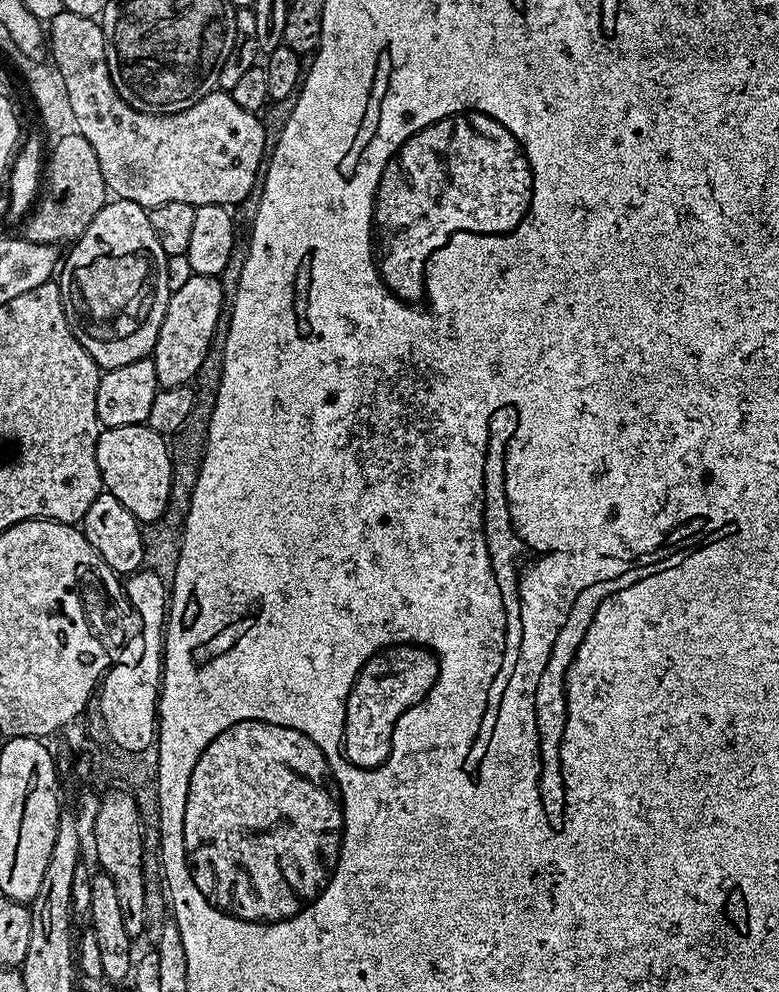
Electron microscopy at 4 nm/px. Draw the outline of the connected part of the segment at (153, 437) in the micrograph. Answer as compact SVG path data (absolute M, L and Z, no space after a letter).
M147 424L104 428L98 438L96 457L104 488L118 498L126 510L130 510L134 519L147 526L162 518L170 498L172 481L172 454L165 437Z

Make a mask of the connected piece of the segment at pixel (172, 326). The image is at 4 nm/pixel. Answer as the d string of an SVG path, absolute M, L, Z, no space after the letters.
M193 274L190 282L185 282L179 290L169 295L166 314L150 357L160 388L183 388L195 381L214 334L214 322L218 322L218 310L222 307L225 307L222 286L215 276Z

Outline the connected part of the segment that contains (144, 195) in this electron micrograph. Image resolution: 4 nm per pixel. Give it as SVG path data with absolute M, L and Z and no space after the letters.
M67 10L59 12L46 28L46 44L52 47L52 55L50 60L56 64L61 72L61 82L64 84L65 90L68 92L69 108L72 111L71 119L76 122L74 124L75 131L86 138L86 142L90 142L90 146L94 146L94 154L98 154L98 166L102 166L102 178L104 185L108 187L109 193L113 197L121 200L129 200L130 202L138 202L144 208L149 210L162 206L166 202L186 202L187 204L223 204L225 206L243 205L244 199L250 194L250 190L254 188L254 178L261 175L262 165L266 160L266 144L264 148L264 124L260 121L261 117L257 113L250 110L242 110L242 106L238 106L238 102L234 102L234 98L227 91L217 90L210 93L206 98L202 98L198 102L194 102L194 106L190 106L181 112L175 112L169 116L152 116L148 112L139 112L129 106L119 94L114 90L112 79L110 78L110 66L106 58L106 38L104 37L104 29L91 16L83 16L82 14L74 14Z

